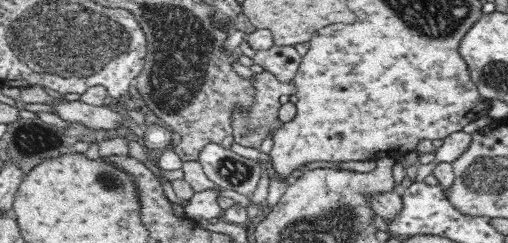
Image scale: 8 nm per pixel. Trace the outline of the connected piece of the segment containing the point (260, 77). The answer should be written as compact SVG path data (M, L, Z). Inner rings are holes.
M262 71L253 74L250 78L250 83L254 85L254 102L248 108L232 108L231 128L232 136L236 144L246 146L246 148L259 148L267 136L273 135L284 126L284 123L279 119L279 108L281 106L280 96L283 94L292 95L296 92L294 83L282 83L276 77L268 72Z

